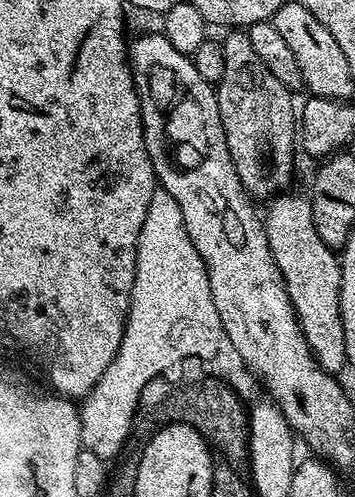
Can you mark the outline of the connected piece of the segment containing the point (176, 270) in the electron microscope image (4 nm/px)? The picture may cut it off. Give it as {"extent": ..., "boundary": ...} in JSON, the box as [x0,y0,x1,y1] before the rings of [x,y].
{"extent":[81,188,225,460],"boundary":[[[162,188],[156,189],[137,240],[135,279],[123,339],[117,356],[81,402],[82,449],[105,460],[121,452],[127,433],[132,433],[143,389],[170,366],[186,358],[211,358],[222,346],[225,346],[223,325],[221,316],[217,316],[217,304],[213,304],[203,258],[193,248],[189,232],[185,232],[177,200]]]}

